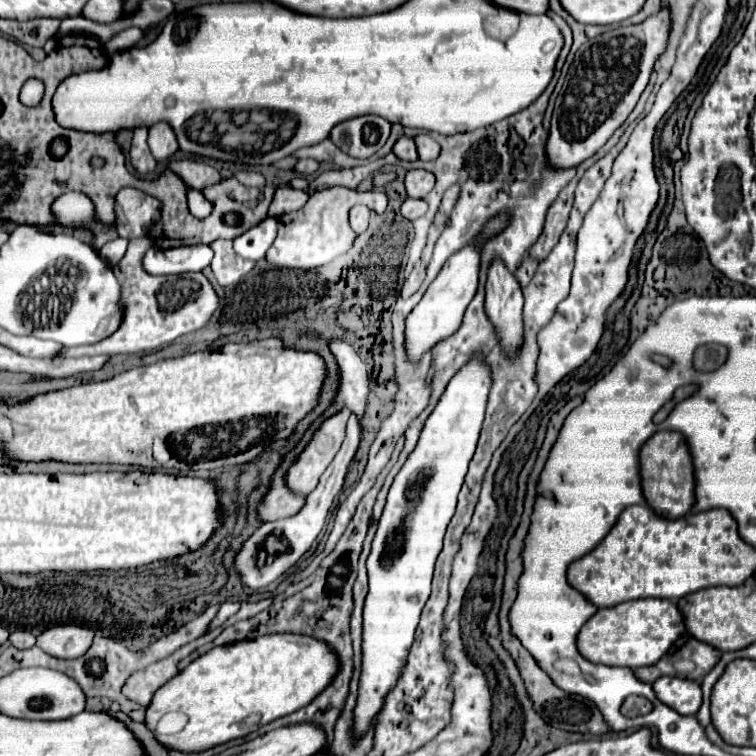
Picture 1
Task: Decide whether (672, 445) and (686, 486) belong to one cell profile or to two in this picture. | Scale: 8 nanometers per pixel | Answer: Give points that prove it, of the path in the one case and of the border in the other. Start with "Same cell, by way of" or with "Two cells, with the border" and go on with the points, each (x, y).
Same cell, by way of (670, 463)

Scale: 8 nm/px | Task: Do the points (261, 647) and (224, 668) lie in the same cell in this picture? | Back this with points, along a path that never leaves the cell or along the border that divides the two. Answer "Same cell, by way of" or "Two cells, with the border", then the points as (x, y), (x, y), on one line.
Same cell, by way of (230, 669)

